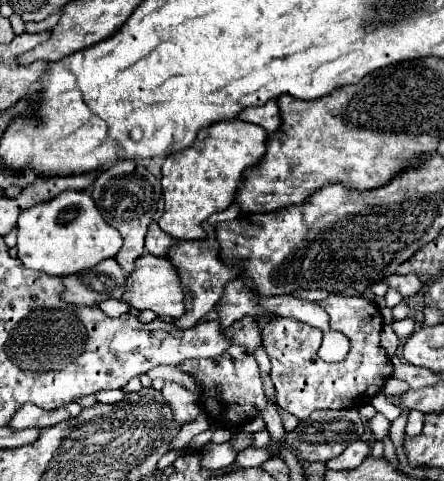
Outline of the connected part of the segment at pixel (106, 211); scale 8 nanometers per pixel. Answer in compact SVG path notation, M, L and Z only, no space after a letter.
M121 160L115 166L99 172L93 182L93 200L103 214L105 222L117 228L123 236L123 248L117 252L115 260L125 272L133 272L133 262L143 254L143 240L147 234L147 226L157 210L157 202L161 198L161 182L155 178L141 162L135 160Z

